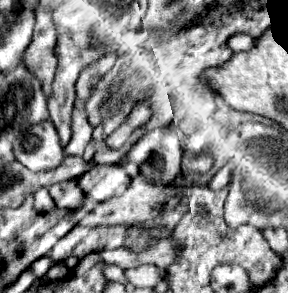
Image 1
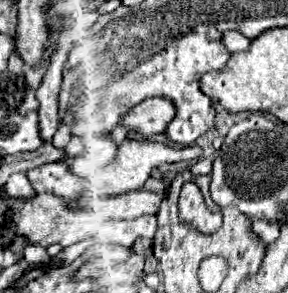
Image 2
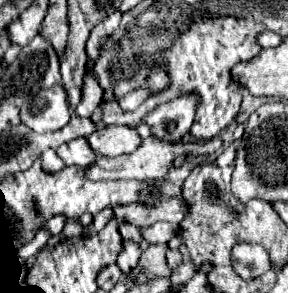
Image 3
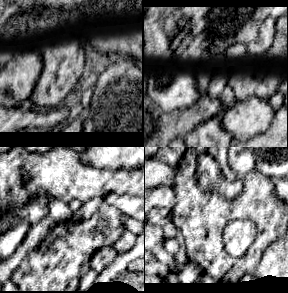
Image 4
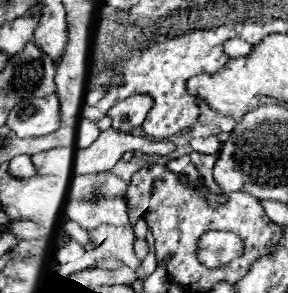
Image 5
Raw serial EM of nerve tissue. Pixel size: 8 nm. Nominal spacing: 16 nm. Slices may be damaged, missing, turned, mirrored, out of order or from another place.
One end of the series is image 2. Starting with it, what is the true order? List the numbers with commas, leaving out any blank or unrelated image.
2, 4, 5, 3, 1

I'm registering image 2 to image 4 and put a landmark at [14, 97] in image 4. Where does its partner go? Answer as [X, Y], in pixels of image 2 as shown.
[145, 133]

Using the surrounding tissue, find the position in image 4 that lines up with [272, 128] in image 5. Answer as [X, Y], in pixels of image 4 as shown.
[123, 88]

